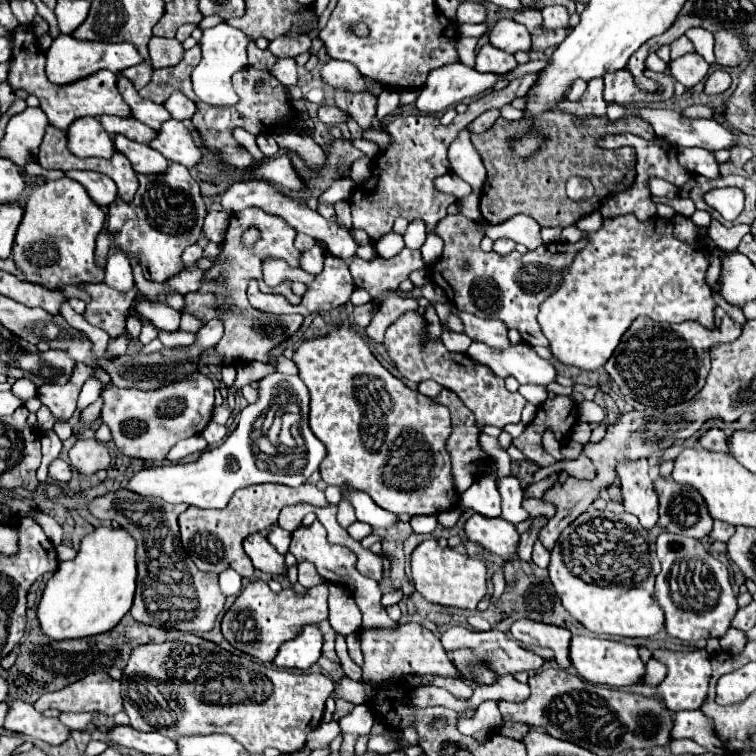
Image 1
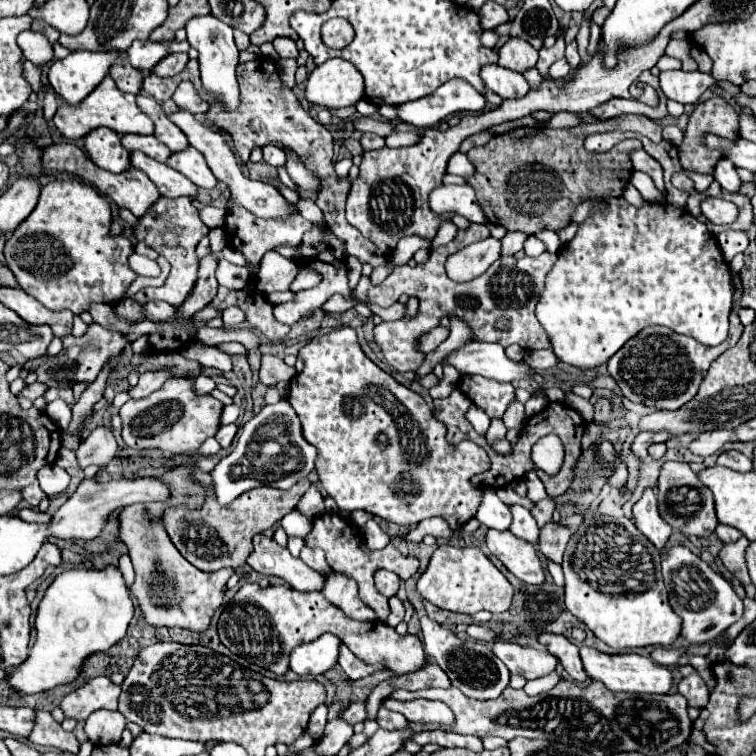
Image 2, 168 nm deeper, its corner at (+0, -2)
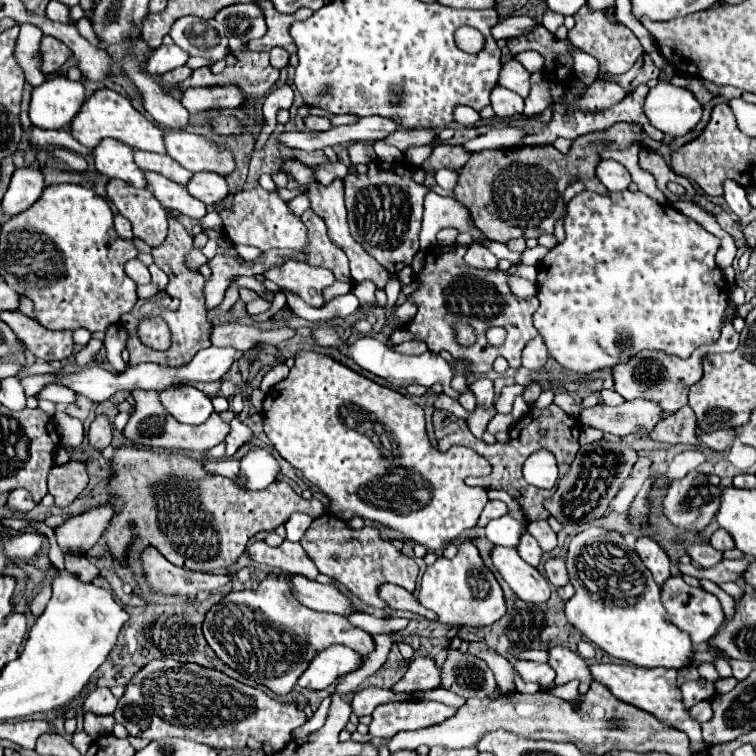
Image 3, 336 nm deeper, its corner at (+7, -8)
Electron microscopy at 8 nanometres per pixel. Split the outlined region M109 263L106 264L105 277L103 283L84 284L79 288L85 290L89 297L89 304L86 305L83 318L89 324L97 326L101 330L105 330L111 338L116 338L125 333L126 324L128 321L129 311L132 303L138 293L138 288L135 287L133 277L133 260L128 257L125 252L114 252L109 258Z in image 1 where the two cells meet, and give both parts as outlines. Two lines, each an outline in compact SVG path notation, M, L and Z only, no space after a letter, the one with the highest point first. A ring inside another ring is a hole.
M114 252L106 264L104 284L119 292L129 292L135 287L133 260L125 252Z
M104 283L84 284L79 288L85 290L90 297L83 318L89 324L105 330L113 339L124 334L138 288L133 287L129 292L119 292Z

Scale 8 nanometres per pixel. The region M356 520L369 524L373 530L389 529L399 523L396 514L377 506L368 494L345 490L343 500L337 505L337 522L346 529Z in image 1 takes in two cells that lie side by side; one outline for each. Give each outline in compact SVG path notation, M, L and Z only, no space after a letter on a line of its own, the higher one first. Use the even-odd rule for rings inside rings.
M345 490L343 491L343 499L352 503L357 520L369 524L373 530L389 529L399 523L396 514L377 506L364 492Z
M345 499L341 500L337 505L337 522L340 523L340 526L346 529L352 523L355 523L356 520L357 518L355 517L352 503L345 501Z

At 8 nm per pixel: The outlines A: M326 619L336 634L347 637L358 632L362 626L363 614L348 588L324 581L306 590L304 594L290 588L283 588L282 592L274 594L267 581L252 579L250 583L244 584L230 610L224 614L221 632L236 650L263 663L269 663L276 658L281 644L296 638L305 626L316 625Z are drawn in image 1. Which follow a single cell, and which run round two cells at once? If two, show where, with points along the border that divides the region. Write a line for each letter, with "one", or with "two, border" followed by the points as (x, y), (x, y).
A: two, border (327, 583), (326, 601), (327, 618)

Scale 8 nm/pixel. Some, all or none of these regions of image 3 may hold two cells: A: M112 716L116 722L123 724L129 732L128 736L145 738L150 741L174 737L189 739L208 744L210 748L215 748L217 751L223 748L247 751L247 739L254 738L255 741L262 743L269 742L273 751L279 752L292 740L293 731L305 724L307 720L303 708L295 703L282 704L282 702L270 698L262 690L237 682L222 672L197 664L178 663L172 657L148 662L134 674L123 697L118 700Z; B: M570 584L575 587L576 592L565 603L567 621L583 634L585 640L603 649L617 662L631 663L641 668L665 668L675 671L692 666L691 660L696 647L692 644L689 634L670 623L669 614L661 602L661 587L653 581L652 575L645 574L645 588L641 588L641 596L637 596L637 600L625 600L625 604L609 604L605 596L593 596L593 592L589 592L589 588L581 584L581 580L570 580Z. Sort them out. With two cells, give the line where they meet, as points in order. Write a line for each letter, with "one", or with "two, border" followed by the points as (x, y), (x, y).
A: one
B: one

